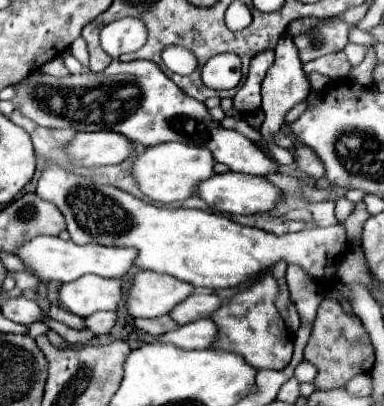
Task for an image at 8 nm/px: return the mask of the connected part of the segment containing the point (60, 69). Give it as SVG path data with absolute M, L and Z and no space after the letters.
M61 56L53 58L51 62L43 64L41 68L43 68L43 72L45 72L45 74L51 74L51 76L55 76L55 78L63 78L63 76L69 76L69 74L71 74L71 72L65 68L65 64L63 64L63 58L61 58Z

